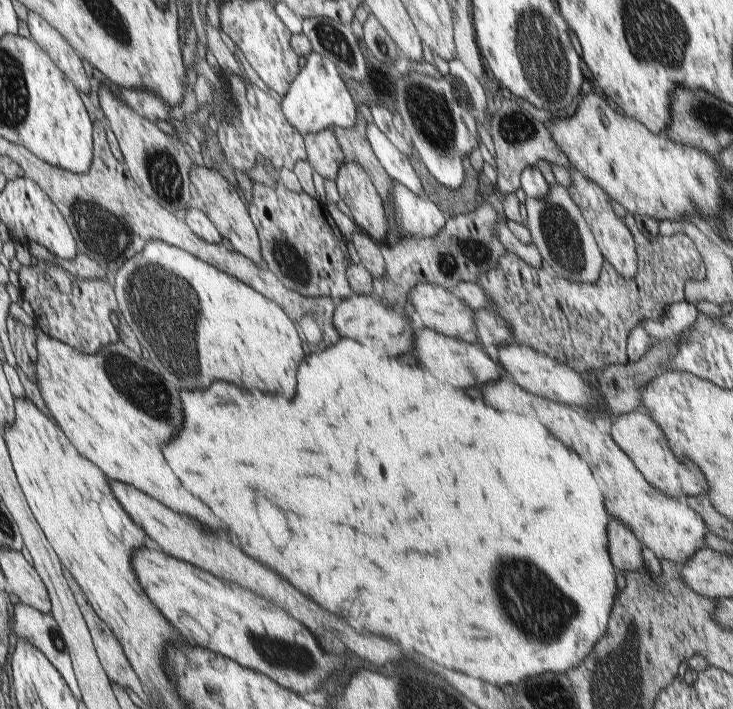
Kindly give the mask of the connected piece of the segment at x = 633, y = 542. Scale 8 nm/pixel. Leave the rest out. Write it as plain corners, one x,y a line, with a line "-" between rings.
610,520
612,528
610,532
610,553
612,562
620,570
620,574
640,570
643,566
642,550
640,540
628,530
628,526
620,520

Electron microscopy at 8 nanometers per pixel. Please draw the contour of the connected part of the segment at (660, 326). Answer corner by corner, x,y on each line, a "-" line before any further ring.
685,300
666,306
664,316
658,321
644,320
640,322
640,326
650,334
654,341
670,340
670,338
679,338
682,332
690,330
698,314
700,311
696,305

